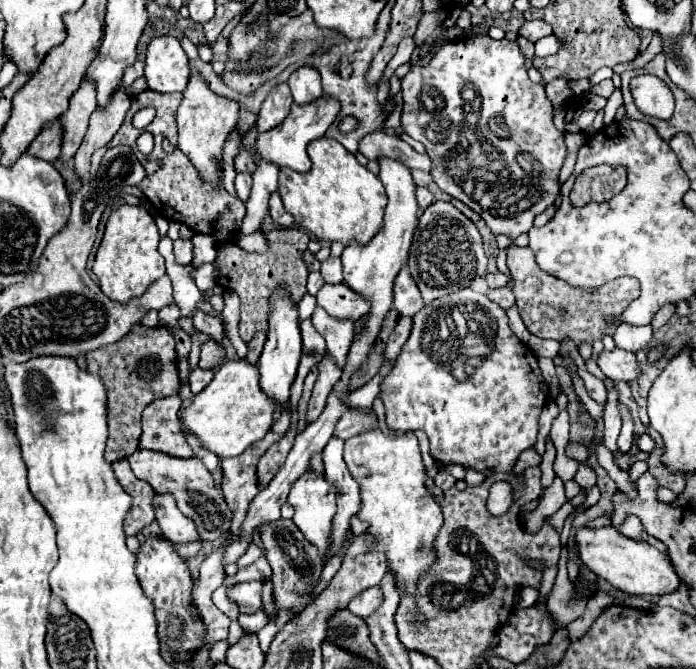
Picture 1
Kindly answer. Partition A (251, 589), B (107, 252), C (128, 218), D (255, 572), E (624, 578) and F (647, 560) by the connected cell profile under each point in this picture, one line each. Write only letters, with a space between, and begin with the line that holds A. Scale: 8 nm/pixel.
A
B C
D
E F

